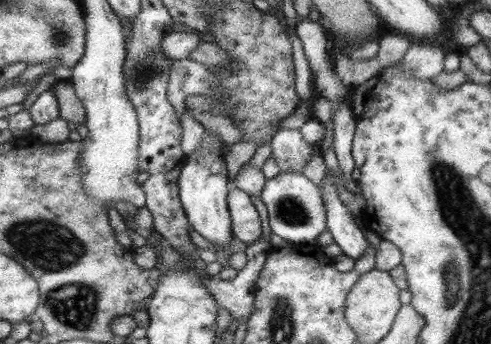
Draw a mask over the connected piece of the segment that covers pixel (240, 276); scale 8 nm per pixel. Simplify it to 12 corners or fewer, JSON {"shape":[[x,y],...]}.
{"shape":[[249,197],[263,240],[246,244],[245,266],[232,279],[201,277],[216,305],[237,323],[253,311],[254,286],[271,228],[265,205]]}

